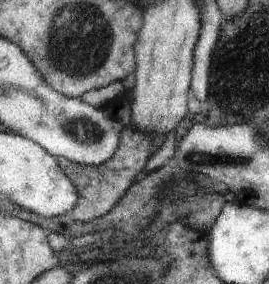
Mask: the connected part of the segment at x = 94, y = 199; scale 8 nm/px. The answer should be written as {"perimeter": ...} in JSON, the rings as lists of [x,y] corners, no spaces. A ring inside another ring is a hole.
{"perimeter":[[[132,127],[124,128],[121,131],[119,144],[114,155],[110,156],[110,159],[104,163],[91,166],[71,162],[68,167],[64,167],[63,172],[74,184],[78,196],[76,205],[67,213],[68,217],[82,223],[93,224],[96,219],[108,213],[135,182],[136,175],[144,169],[149,158],[152,157],[152,153],[155,153],[158,147],[160,146],[150,142],[145,134],[141,134]]]}

